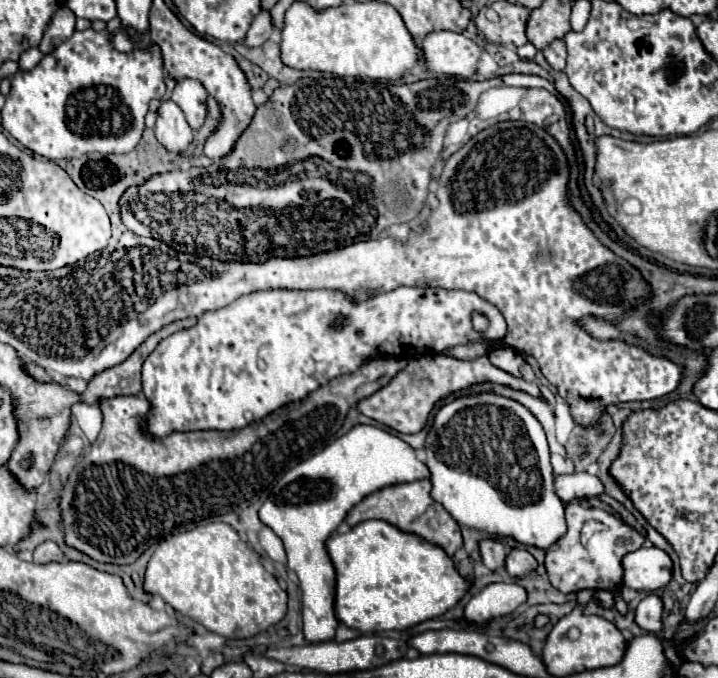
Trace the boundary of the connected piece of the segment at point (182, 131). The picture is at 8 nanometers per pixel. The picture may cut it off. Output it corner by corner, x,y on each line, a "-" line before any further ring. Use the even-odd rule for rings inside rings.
162,101
156,115
158,119
156,119
154,133
166,149
178,153
192,143
194,131
190,129
182,109
174,101

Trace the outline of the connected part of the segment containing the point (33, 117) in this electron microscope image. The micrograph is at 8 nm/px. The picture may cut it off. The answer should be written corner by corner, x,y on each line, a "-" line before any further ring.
76,31
70,39
62,41
54,51
44,55
32,71
18,71
14,75
12,89
2,109
2,125
24,147
52,161
72,159
92,151
130,153
130,149
134,149
134,145
142,139
150,99
164,97
164,91
164,61
158,45
150,43
144,49
120,53
112,45
110,31

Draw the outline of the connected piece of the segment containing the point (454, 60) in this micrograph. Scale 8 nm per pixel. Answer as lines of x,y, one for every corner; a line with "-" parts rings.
454,31
428,33
420,47
428,71
460,79
470,79
476,73
476,63
482,53
472,39

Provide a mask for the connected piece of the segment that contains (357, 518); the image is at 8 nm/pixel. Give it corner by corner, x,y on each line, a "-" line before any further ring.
430,479
380,489
376,493
372,493
372,495
364,497
358,505
354,505
354,509
350,509
350,513
346,517
346,523
350,527
354,527
354,525
358,525
362,521
368,521
368,519
382,519
382,521
398,527
400,531
414,533
414,535
422,537
428,543
442,547
446,551
446,555
450,559
454,559
454,555
462,549
460,525
452,519
450,513
446,513
446,509
440,503
436,503
430,497
430,489
432,489

